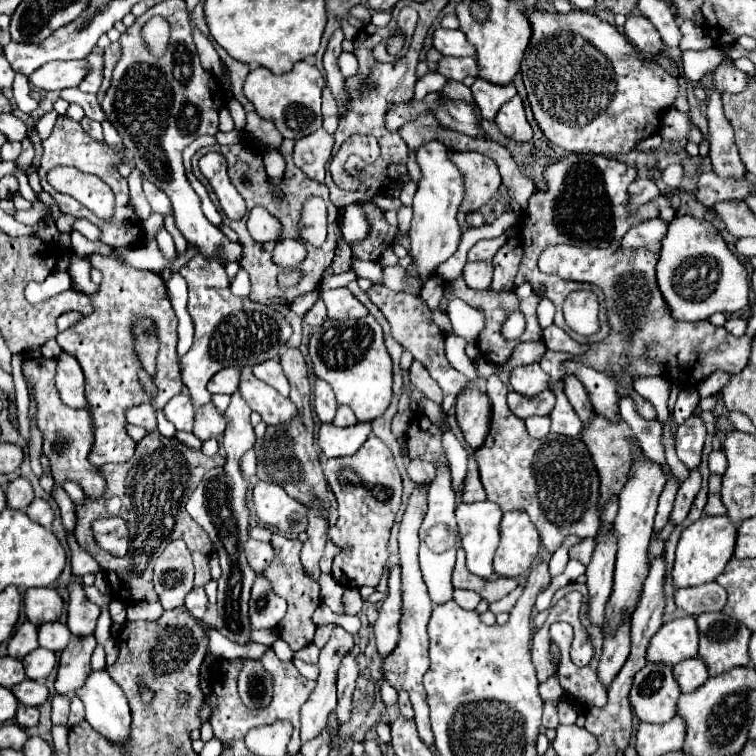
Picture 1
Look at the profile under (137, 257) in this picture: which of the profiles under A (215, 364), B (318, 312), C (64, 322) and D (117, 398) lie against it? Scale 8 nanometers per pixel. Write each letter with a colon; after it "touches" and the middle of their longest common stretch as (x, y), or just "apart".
A: touches (188, 262)
B: apart
C: apart
D: touches (137, 267)

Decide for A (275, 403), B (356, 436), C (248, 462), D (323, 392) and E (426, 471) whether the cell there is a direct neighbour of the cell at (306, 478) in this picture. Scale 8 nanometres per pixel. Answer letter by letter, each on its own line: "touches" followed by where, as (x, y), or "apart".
A: touches (292, 418)
B: touches (317, 448)
C: touches (256, 461)
D: touches (312, 399)
E: apart

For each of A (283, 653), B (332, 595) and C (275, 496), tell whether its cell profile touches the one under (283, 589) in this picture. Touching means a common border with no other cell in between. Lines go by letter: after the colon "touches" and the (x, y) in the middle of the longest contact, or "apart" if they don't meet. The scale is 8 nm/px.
A: touches (286, 643)
B: touches (319, 592)
C: touches (285, 534)

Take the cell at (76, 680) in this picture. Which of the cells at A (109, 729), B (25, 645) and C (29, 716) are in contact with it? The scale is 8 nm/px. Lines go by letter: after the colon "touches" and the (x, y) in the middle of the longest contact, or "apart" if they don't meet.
A: touches (83, 683)
B: apart
C: apart

